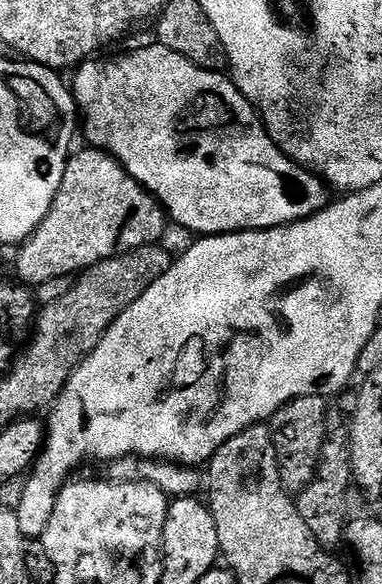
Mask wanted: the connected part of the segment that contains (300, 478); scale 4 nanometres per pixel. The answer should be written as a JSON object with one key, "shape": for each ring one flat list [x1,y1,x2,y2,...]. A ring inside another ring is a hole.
{"shape":[[318,394,303,396,281,406,271,419,277,471,285,489,294,496,312,484,316,476,320,449,325,440,325,422,331,418,330,407,328,410,325,406,328,406,326,399]]}

